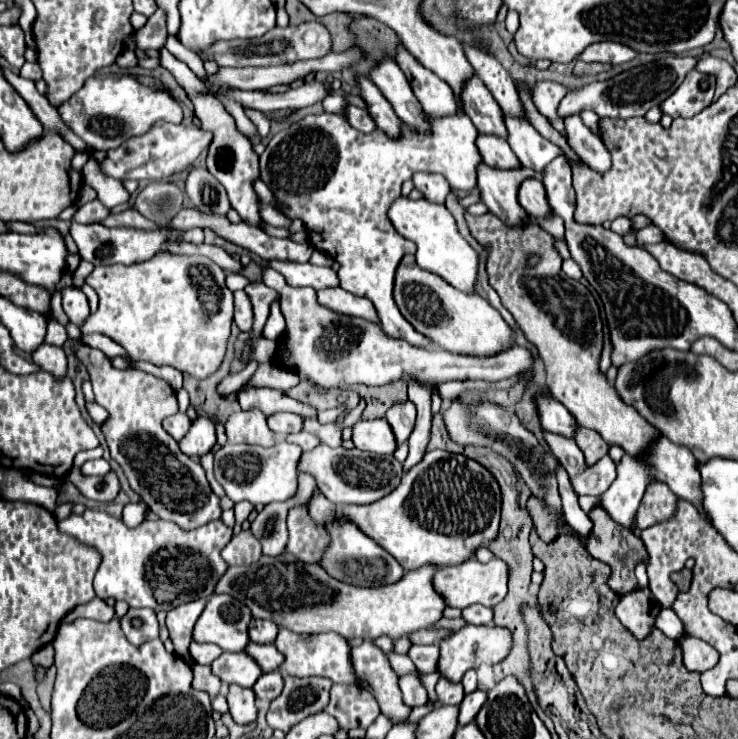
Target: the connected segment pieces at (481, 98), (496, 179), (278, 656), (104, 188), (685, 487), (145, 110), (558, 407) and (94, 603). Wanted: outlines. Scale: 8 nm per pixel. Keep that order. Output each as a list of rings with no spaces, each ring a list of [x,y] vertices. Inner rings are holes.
[[[474,76],[474,80],[468,80],[464,84],[464,112],[470,116],[472,124],[478,128],[480,134],[490,134],[508,140],[508,130],[504,124],[504,112],[494,100],[492,92],[484,86],[484,82]]]
[[[480,164],[478,168],[478,184],[482,202],[488,210],[498,216],[506,226],[526,226],[528,214],[518,202],[518,189],[526,178],[535,178],[540,181],[543,175],[528,168],[518,170],[498,170]]]
[[[250,642],[248,648],[246,648],[246,652],[248,652],[254,660],[258,660],[262,672],[274,672],[274,670],[278,670],[278,668],[282,666],[282,662],[284,662],[284,654],[282,654],[280,650],[276,650],[274,644],[262,646],[262,644],[252,644],[252,642]]]
[[[92,158],[88,160],[88,164],[82,170],[82,178],[86,184],[90,184],[98,192],[98,200],[106,208],[114,208],[114,206],[126,204],[130,200],[130,194],[122,182],[104,178],[104,176],[100,176],[100,172],[96,172],[96,160],[92,160]]]
[[[660,436],[660,440],[656,440],[656,446],[652,446],[642,458],[632,458],[628,454],[624,454],[622,462],[618,464],[618,476],[616,480],[612,482],[612,486],[600,494],[600,496],[582,496],[580,498],[580,506],[584,512],[590,512],[594,508],[602,508],[610,514],[610,518],[626,528],[632,528],[634,526],[634,520],[636,520],[636,514],[638,514],[638,508],[640,508],[640,500],[642,500],[642,494],[646,490],[646,486],[650,484],[650,480],[662,480],[666,482],[672,492],[678,496],[678,498],[684,498],[688,500],[692,506],[698,508],[700,516],[710,522],[710,516],[706,514],[704,510],[704,504],[702,504],[702,490],[700,490],[700,482],[702,482],[702,476],[700,476],[700,470],[698,470],[698,462],[696,458],[692,456],[692,452],[684,446],[676,446],[672,444],[668,438]]]
[[[124,76],[120,80],[96,80],[88,78],[84,86],[64,104],[58,106],[62,122],[80,136],[90,148],[108,150],[120,146],[130,136],[144,134],[154,122],[164,120],[172,124],[182,122],[182,108],[166,90],[152,90],[138,84],[134,78]]]
[[[538,396],[538,412],[540,412],[540,422],[546,432],[564,436],[564,438],[574,438],[578,424],[574,416],[556,400]]]
[[[94,598],[88,604],[76,606],[66,620],[74,620],[74,618],[92,618],[92,620],[100,620],[100,622],[108,622],[110,618],[114,618],[114,608],[108,606],[102,598]]]

